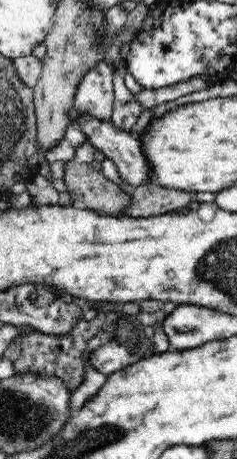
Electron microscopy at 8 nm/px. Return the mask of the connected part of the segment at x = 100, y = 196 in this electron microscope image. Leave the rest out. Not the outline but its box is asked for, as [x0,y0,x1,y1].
[62,158,131,216]

